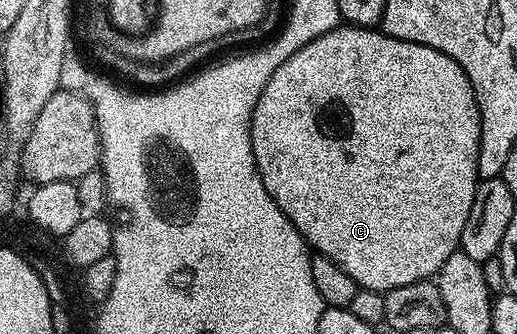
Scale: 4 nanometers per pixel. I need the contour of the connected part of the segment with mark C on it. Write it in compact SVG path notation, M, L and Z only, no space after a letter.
M348 24L336 26L331 32L319 36L319 40L311 40L311 44L303 44L295 56L283 60L283 64L275 68L271 80L267 80L267 88L263 88L263 96L259 96L259 104L255 104L255 112L249 122L249 139L259 176L287 220L291 220L291 224L295 224L298 232L305 237L305 245L335 260L335 264L339 264L339 268L343 268L343 272L347 272L360 289L382 292L432 279L443 268L447 256L458 253L463 223L471 213L471 200L475 200L479 181L480 135L481 117L473 85L471 80L467 80L467 72L463 72L451 56L423 44L392 38L377 28Z

